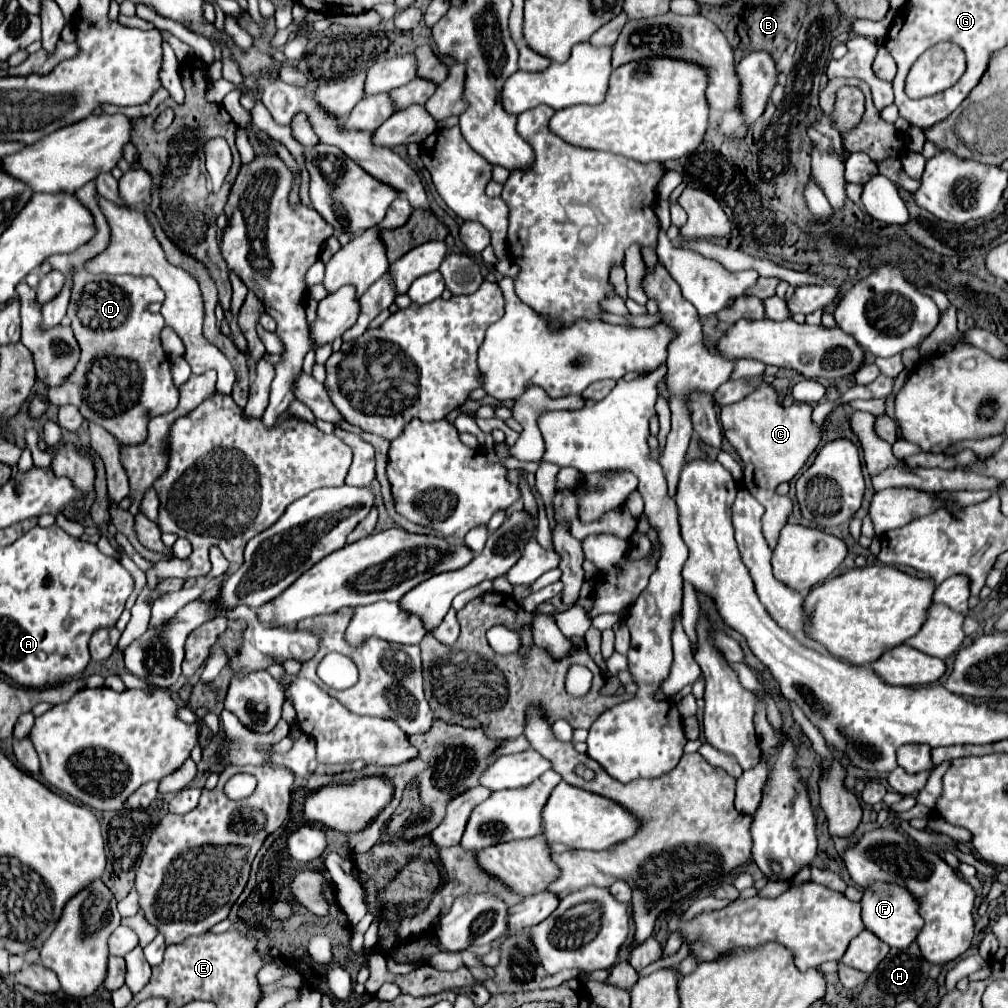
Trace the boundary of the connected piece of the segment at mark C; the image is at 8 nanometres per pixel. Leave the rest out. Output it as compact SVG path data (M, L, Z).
M761 385L757 393L741 399L739 403L721 407L721 425L729 443L737 449L743 459L743 485L753 493L753 497L763 505L763 537L769 549L775 549L779 531L787 523L793 511L793 503L787 495L777 495L775 489L783 481L791 481L799 469L807 463L811 453L817 449L823 427L811 421L807 415L807 405L795 403L791 407L781 407L777 393L769 385Z

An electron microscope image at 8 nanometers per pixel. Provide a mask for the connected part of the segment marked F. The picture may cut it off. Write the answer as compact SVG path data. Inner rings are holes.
M889 883L877 885L877 887L863 893L861 907L863 907L865 927L871 933L875 933L889 947L905 949L915 941L915 937L921 931L921 917L917 913L917 901L913 901L911 893L907 893L907 889L903 889L903 887L889 885Z

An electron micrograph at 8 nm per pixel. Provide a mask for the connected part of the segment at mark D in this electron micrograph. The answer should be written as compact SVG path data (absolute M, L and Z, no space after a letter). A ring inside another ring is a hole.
M77 251L49 259L53 269L59 269L65 275L71 273L71 279L73 279L67 317L71 319L71 329L79 343L81 357L79 357L79 363L75 365L75 371L59 387L51 387L47 391L47 399L49 403L57 407L67 405L67 403L75 405L79 413L85 417L85 421L97 423L121 443L135 445L145 439L145 425L149 417L173 411L179 403L179 389L175 387L173 377L171 377L169 357L165 355L161 341L159 341L159 333L165 327L163 317L147 311L149 303L161 301L163 291L153 277L89 273L85 269L87 261L89 259L85 257L85 253L77 253Z

